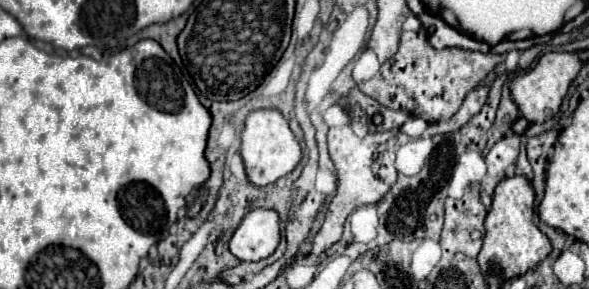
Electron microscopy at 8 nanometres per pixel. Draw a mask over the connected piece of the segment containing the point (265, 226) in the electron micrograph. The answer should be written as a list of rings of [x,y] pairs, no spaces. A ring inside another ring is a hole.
[[[257,208],[245,214],[235,228],[229,250],[241,262],[257,262],[271,256],[279,244],[279,216],[275,210]]]

